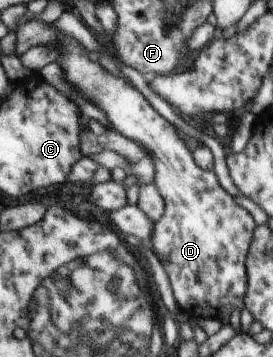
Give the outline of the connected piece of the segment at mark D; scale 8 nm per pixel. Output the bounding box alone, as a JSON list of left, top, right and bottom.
[16,19,257,325]

